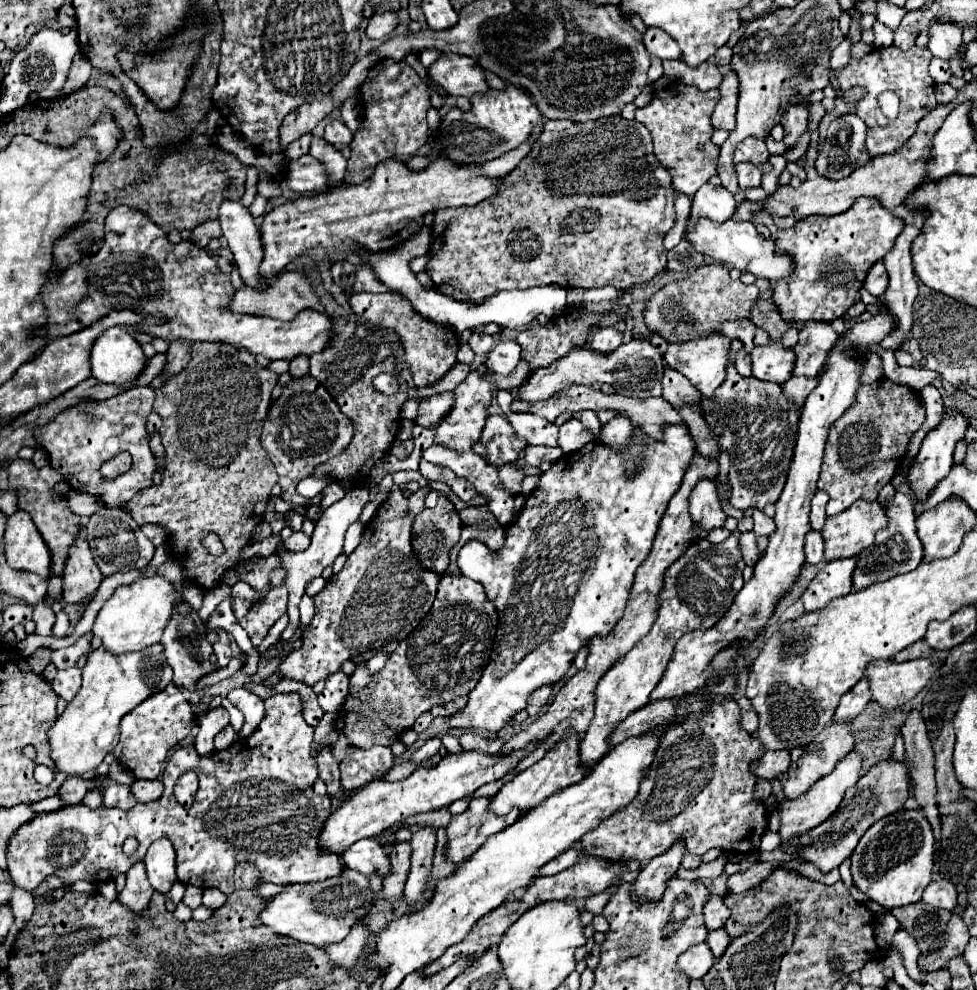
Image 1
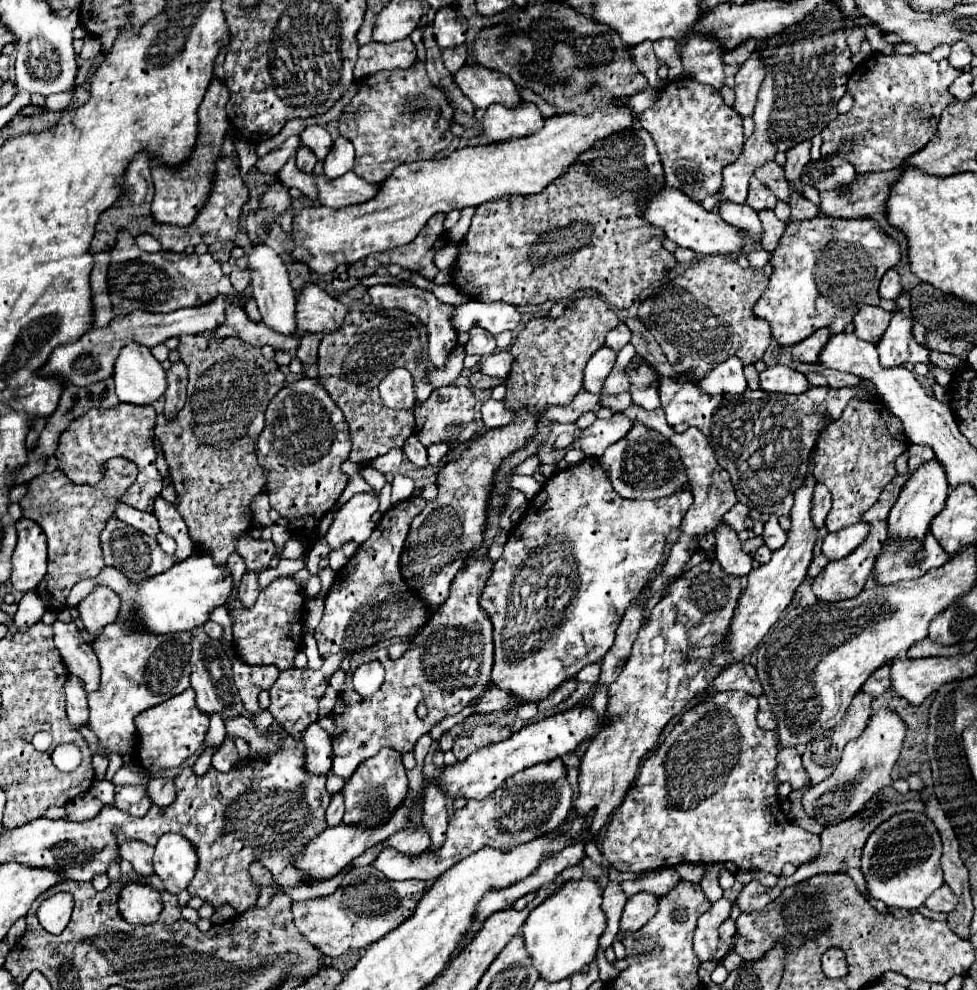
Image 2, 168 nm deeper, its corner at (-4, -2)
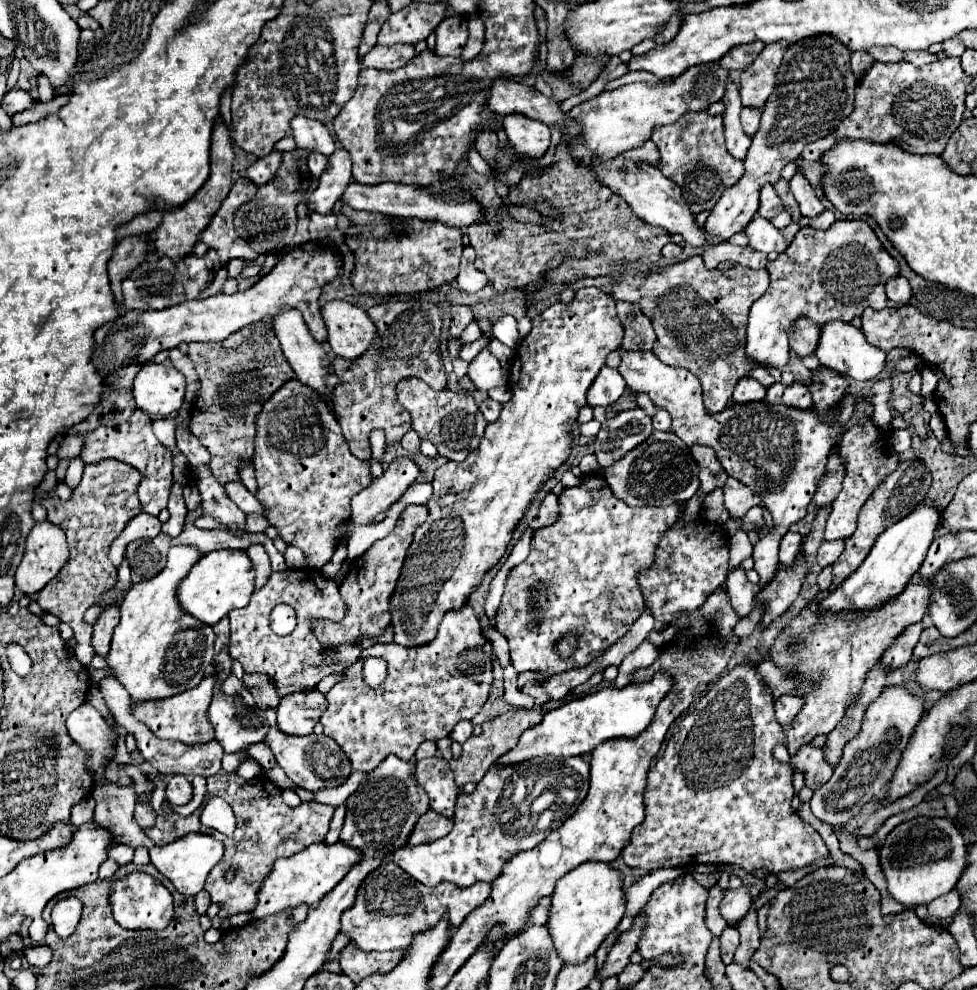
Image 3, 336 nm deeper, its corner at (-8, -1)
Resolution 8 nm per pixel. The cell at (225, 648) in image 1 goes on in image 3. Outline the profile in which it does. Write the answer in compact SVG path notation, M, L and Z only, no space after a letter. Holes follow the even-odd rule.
M246 674L244 676L244 686L250 690L250 694L256 700L256 706L266 710L266 708L276 708L280 698L276 694L274 684L268 680L264 674Z

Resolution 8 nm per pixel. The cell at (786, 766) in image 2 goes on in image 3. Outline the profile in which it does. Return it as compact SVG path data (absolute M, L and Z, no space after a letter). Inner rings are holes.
M808 744L808 746L800 748L800 752L796 756L792 756L790 760L796 770L804 772L806 786L810 790L818 790L820 786L824 786L834 772L834 766L830 766L828 760L824 760L824 750L818 746Z

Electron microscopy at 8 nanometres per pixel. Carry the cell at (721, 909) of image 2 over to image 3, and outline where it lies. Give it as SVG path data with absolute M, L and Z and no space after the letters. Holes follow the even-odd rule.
M740 886L738 890L726 890L724 900L720 904L720 912L724 920L732 924L734 920L740 920L750 910L750 904L752 904L752 898L748 888Z

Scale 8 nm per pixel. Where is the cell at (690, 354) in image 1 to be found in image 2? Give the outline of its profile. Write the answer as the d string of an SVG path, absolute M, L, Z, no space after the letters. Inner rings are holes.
M728 357L728 361L718 363L712 371L704 373L704 377L696 379L694 383L708 395L742 393L746 389L742 361L736 357Z

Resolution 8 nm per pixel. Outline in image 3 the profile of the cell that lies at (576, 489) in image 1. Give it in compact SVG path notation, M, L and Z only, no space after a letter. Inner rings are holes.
M600 474L584 476L580 486L566 488L558 500L560 520L554 526L534 532L530 556L508 574L506 590L496 616L496 628L508 638L510 644L512 666L516 670L532 670L546 676L588 666L628 632L636 616L644 612L644 598L636 578L638 570L650 568L654 564L656 544L680 514L680 506L676 504L666 508L628 508L628 504L610 492ZM568 632L578 634L578 648L572 658L564 660L556 654L556 642Z

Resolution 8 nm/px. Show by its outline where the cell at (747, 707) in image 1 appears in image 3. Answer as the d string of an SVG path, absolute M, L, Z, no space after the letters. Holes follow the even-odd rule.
M782 696L776 700L776 718L782 726L788 726L802 708L800 696Z

